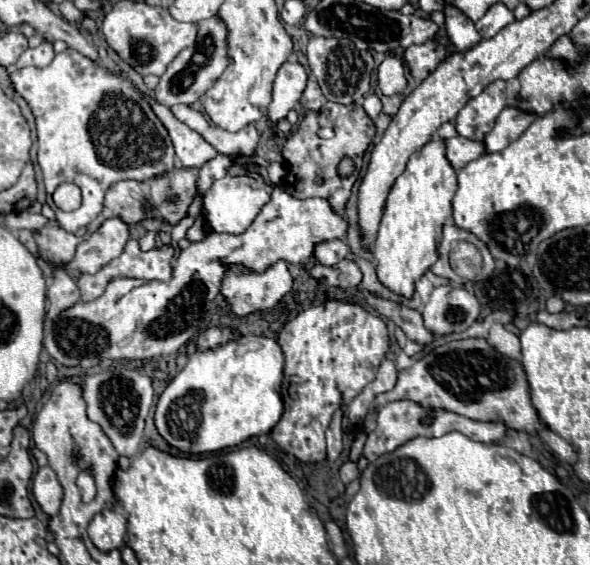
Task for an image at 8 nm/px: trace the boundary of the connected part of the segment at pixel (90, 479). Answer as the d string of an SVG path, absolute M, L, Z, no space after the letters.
M82 471L76 479L76 485L82 493L82 501L90 503L96 497L96 483L94 483L94 475L90 471Z

